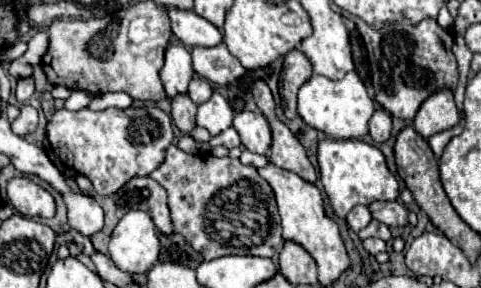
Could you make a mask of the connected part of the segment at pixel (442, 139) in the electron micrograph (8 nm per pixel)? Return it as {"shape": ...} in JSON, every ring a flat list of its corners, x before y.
{"shape":[[461,112,461,122,459,122,457,126,453,126,453,128,451,128,451,130,447,130,447,132,441,132,441,134,435,134,435,136,431,136,431,138,429,138,429,146,433,148,433,152,435,152,435,156,437,156,437,158,443,154,445,146,447,146,455,136,459,136,459,134,463,132,464,126,465,116,463,116,463,112]]}

